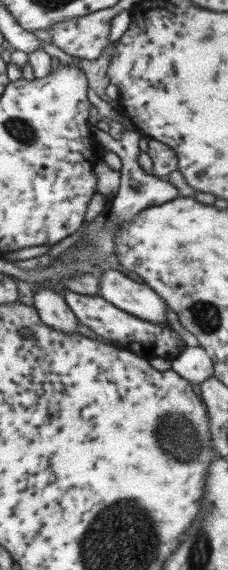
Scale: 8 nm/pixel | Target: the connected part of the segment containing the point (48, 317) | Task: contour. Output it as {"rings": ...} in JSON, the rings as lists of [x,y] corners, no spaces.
{"rings":[[[38,288],[34,294],[33,306],[38,311],[45,325],[65,335],[79,333],[79,320],[66,304],[64,297],[56,291],[47,288]]]}

